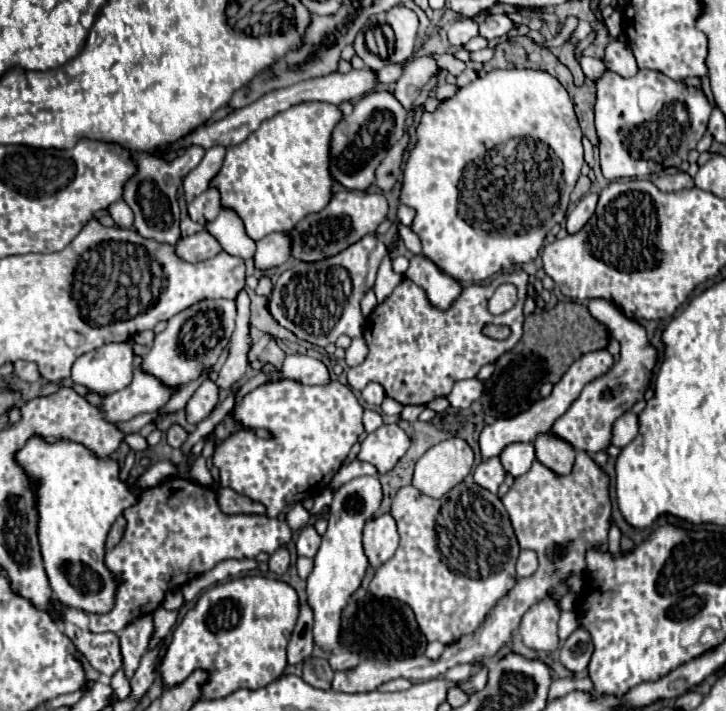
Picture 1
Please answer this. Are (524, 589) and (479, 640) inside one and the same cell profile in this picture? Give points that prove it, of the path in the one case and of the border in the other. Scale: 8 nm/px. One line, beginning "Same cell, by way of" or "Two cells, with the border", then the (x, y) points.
Same cell, by way of (509, 609)

